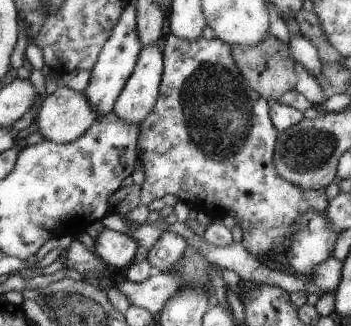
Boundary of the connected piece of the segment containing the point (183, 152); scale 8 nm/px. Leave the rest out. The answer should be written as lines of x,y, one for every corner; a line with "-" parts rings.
168,32
162,40
162,44
161,48
164,51
164,75
160,85
160,95
157,98
153,111
138,125
140,128
140,138
138,139
139,161
144,167
144,182
141,186
140,205
148,206
155,199
171,193
178,200
187,203
192,209
197,211
218,214
219,219
227,216
233,217
243,231
242,244
245,246
245,249
248,249
259,261
266,265
271,254
284,253
288,249
294,233
292,226
296,223
300,214
304,214
309,210
323,212
328,206
329,200
325,195
325,188
305,191
289,180
284,180
278,174
275,164
275,153
280,132
272,122
271,103
263,96
260,96
249,85
248,79
245,79
245,76
241,73
234,59
232,44
221,41
217,37
207,40
205,37
199,36
188,40

